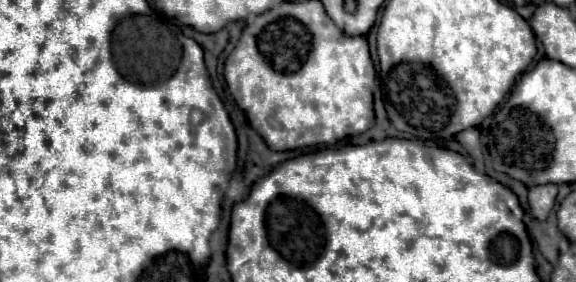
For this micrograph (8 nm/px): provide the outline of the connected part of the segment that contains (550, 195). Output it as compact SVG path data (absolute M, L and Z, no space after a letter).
M552 183L550 185L538 185L538 187L530 189L528 203L530 203L530 211L532 211L534 219L544 221L548 217L548 213L554 207L556 195L558 195L558 185L552 185Z

